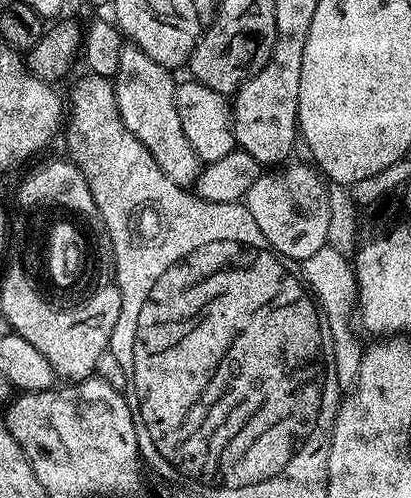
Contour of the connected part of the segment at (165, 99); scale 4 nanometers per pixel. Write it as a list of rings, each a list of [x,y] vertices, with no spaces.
[[[125,45],[119,55],[119,69],[115,76],[115,90],[119,113],[127,129],[131,129],[139,141],[155,157],[155,165],[163,169],[163,173],[175,185],[189,189],[196,184],[201,175],[201,158],[191,149],[191,141],[187,141],[187,133],[183,133],[183,125],[179,121],[179,109],[175,109],[175,78],[170,68],[159,65],[147,57],[136,45]]]

